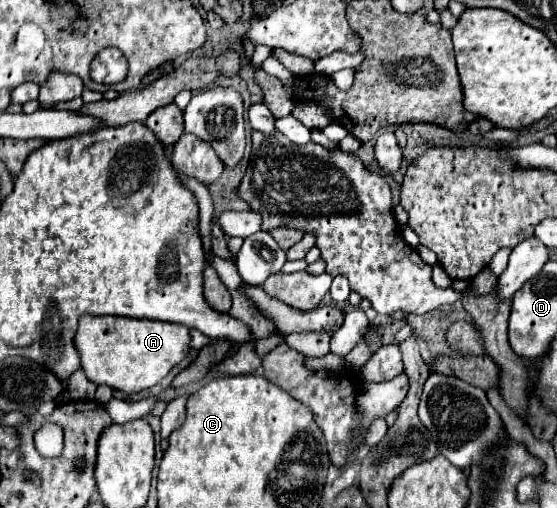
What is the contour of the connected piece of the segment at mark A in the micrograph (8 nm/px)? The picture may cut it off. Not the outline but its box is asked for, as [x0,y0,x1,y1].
[74,315,190,393]

